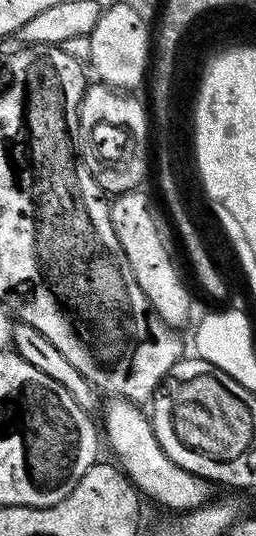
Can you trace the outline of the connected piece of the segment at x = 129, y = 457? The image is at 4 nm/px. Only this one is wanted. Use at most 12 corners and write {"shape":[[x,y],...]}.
{"shape":[[108,399],[101,428],[144,497],[175,514],[212,485],[168,458],[150,415]]}

